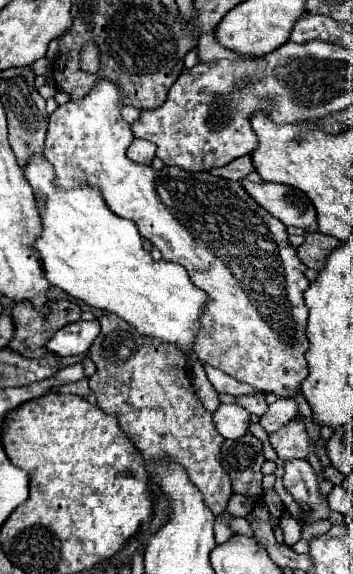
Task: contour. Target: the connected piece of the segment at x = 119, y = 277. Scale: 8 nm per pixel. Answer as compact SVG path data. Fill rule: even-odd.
M33 155L25 167L25 177L33 187L33 191L43 191L47 195L45 213L41 213L43 233L35 241L35 249L41 255L41 263L49 283L95 309L103 309L119 315L121 319L131 323L141 335L175 343L183 353L193 351L193 339L199 329L197 323L207 303L207 295L191 283L185 267L179 267L169 261L153 261L151 255L143 249L137 225L129 219L111 213L97 189L91 189L87 185L81 185L79 189L71 189L71 191L59 189L53 183L55 181L53 167L45 157Z

